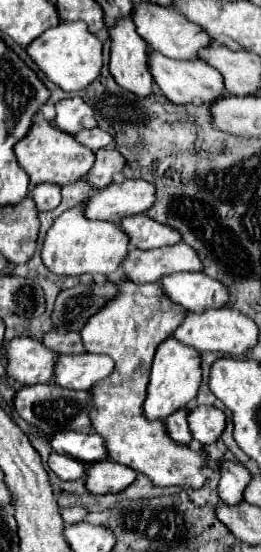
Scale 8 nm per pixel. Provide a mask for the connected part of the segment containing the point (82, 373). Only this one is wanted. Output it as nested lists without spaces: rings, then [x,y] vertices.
[[[60,355],[56,359],[56,369],[52,383],[66,389],[88,391],[96,381],[112,373],[112,359],[108,355]]]

